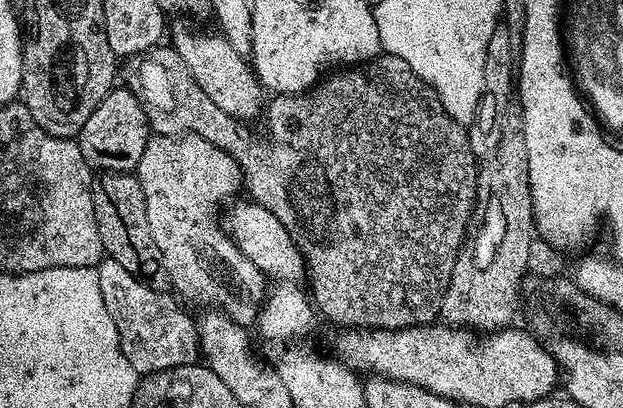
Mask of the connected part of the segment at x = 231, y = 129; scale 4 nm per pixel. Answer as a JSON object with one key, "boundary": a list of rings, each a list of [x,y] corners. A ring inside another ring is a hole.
{"boundary":[[[155,47],[149,49],[147,53],[135,53],[133,57],[125,58],[125,88],[130,89],[132,95],[136,95],[136,99],[140,99],[146,117],[150,121],[151,130],[155,134],[176,137],[194,133],[208,143],[228,151],[238,160],[244,174],[244,189],[249,200],[272,211],[272,215],[276,215],[276,219],[280,219],[280,223],[288,227],[288,235],[292,235],[292,239],[298,244],[298,250],[306,260],[306,272],[311,289],[309,292],[321,316],[323,313],[338,325],[337,327],[348,329],[410,329],[414,325],[429,325],[439,316],[444,291],[448,291],[454,264],[472,225],[472,214],[475,212],[478,199],[480,165],[470,146],[467,126],[461,125],[456,119],[452,119],[452,115],[444,111],[444,103],[440,103],[437,91],[426,85],[402,57],[379,55],[361,67],[346,67],[341,71],[331,72],[323,76],[318,84],[309,90],[308,95],[275,96],[271,105],[269,102],[268,112],[264,117],[266,137],[261,137],[258,133],[249,133],[246,130],[249,128],[237,117],[228,115],[228,111],[220,111],[220,107],[216,107],[216,103],[212,103],[212,99],[208,99],[208,95],[200,91],[200,83],[192,79],[192,71],[188,71],[184,59],[180,59],[178,52],[172,47],[162,48]]]}

